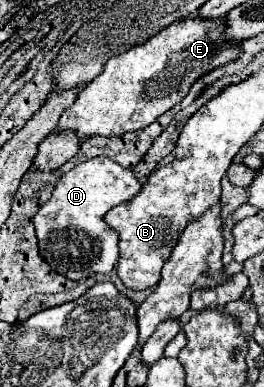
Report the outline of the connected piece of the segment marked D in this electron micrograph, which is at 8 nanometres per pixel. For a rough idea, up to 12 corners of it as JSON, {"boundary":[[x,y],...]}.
{"boundary":[[109,157],[75,165],[35,215],[41,257],[67,279],[109,273],[103,221],[141,183]]}

